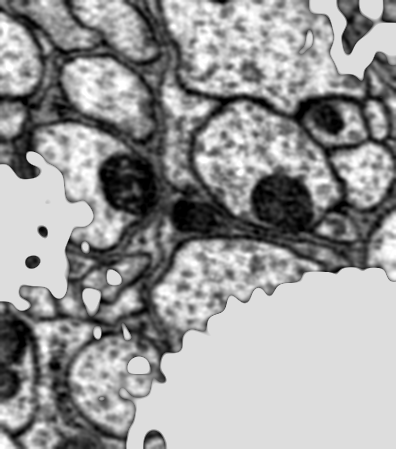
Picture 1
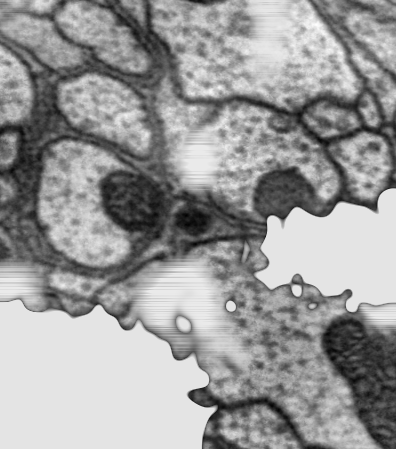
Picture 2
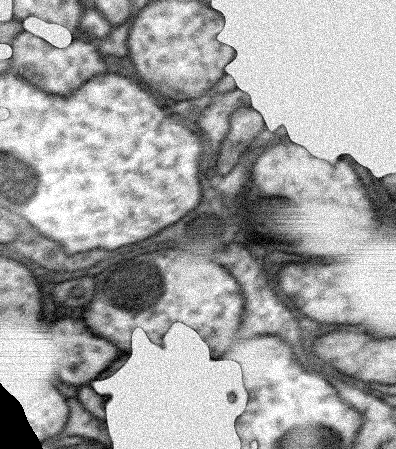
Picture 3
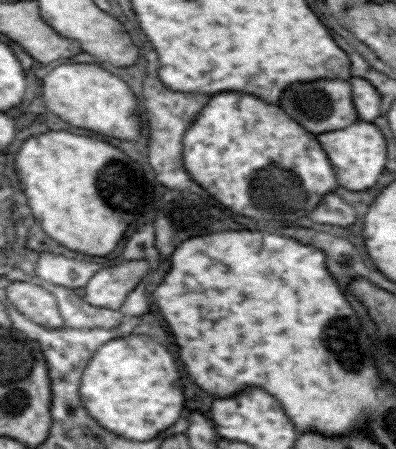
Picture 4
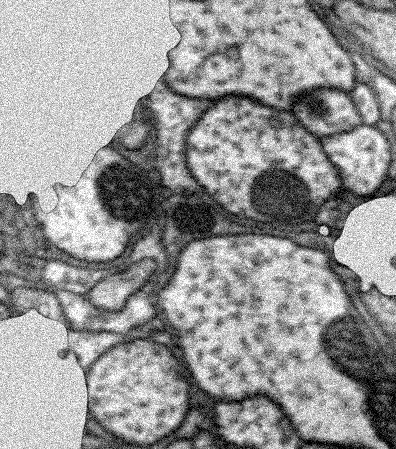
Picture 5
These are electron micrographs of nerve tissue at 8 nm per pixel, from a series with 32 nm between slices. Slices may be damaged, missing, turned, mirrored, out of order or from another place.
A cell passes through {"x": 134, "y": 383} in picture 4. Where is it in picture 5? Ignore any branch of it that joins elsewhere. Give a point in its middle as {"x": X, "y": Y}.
{"x": 139, "y": 391}

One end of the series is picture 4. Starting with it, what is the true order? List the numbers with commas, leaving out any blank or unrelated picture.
4, 1, 5, 3, 2

